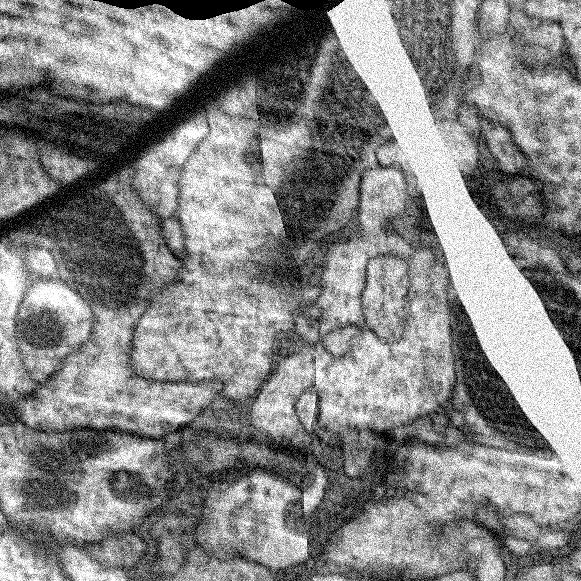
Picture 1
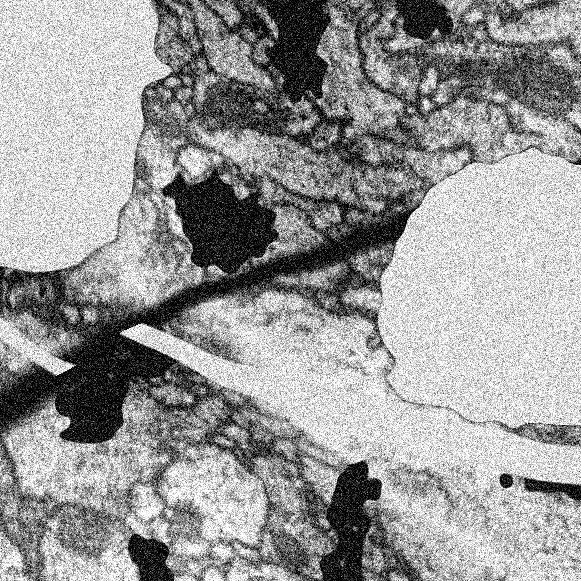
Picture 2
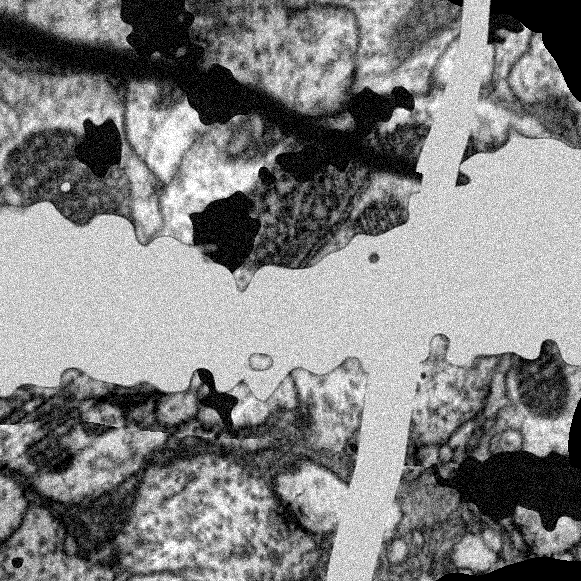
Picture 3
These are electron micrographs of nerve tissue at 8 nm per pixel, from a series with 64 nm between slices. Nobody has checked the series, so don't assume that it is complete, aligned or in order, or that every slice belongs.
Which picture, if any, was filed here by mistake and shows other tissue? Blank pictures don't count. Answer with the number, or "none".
2

